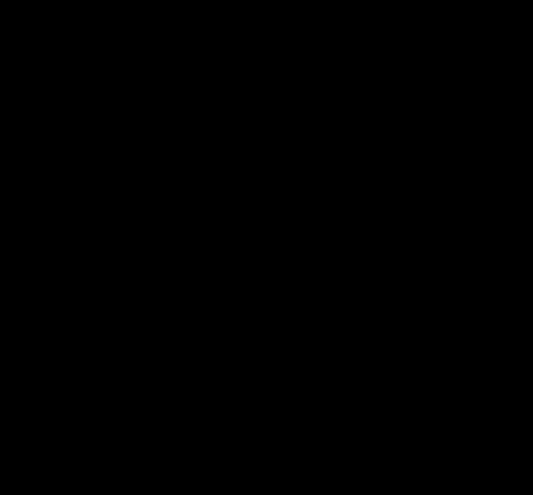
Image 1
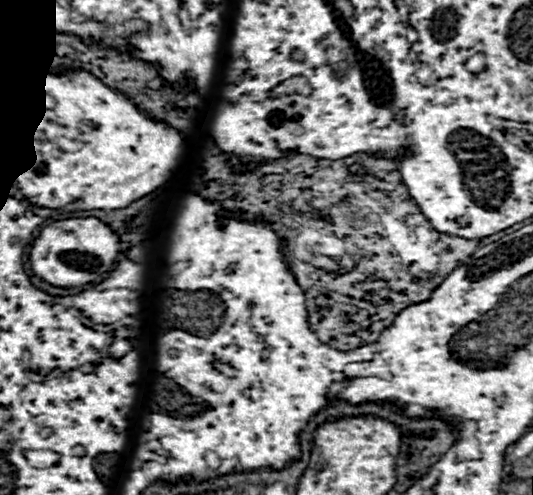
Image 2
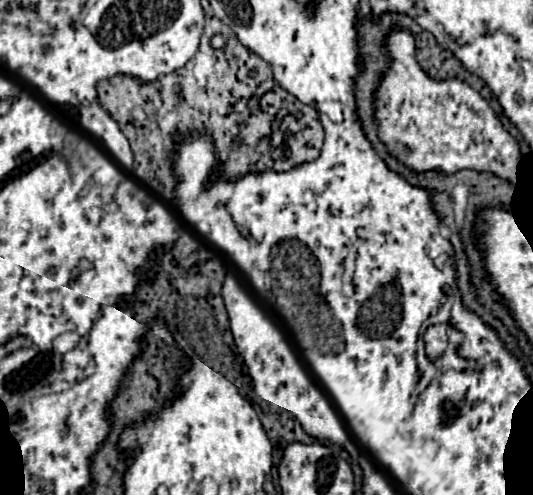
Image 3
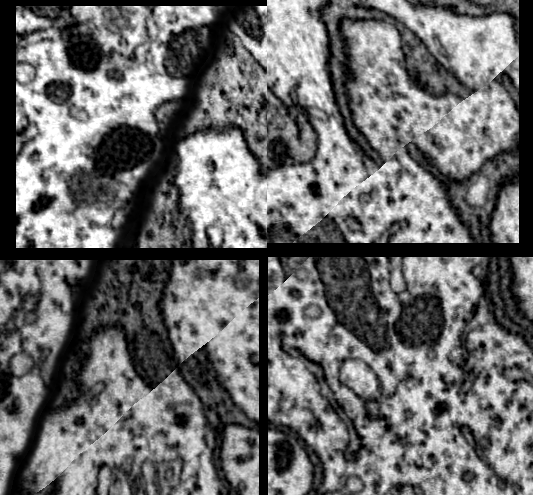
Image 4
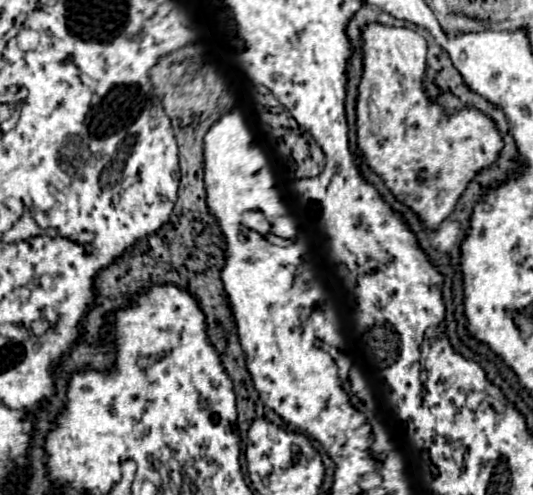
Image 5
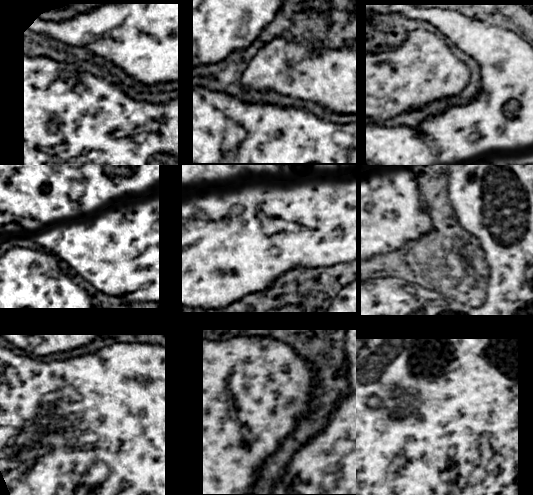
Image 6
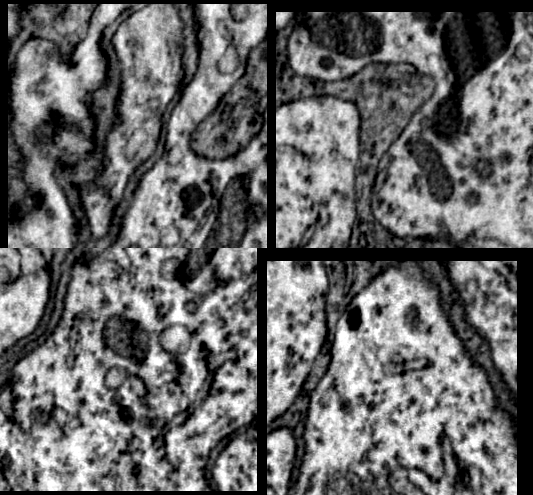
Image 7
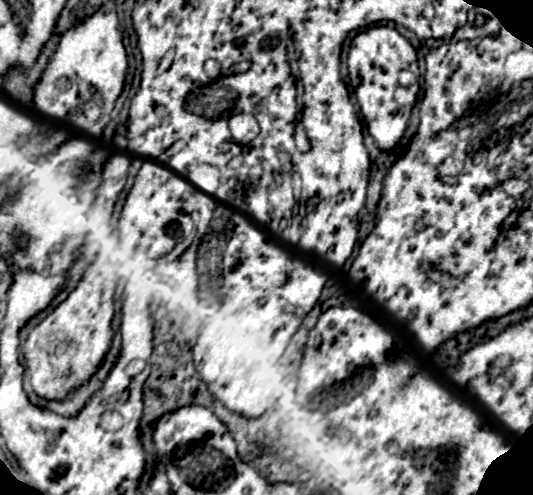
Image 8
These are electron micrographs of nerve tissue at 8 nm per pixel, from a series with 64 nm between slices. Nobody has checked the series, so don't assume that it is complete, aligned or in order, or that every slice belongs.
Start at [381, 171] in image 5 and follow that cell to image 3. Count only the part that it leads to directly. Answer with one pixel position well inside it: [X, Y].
[430, 125]

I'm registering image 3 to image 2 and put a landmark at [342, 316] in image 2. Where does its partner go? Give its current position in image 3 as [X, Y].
[293, 140]

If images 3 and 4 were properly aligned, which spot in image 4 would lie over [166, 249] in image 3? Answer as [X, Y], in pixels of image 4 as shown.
[115, 273]

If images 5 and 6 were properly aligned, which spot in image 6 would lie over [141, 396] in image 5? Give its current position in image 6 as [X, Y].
[153, 432]

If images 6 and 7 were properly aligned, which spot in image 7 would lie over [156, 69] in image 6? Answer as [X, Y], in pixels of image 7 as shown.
[25, 302]

